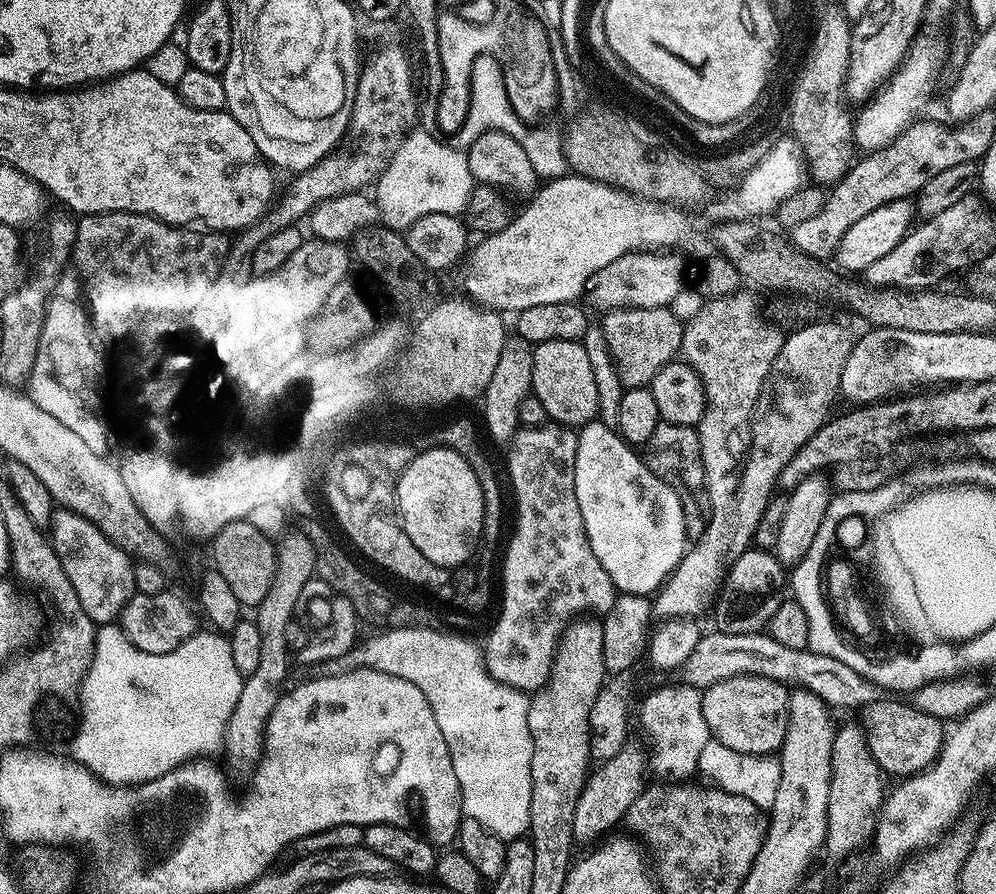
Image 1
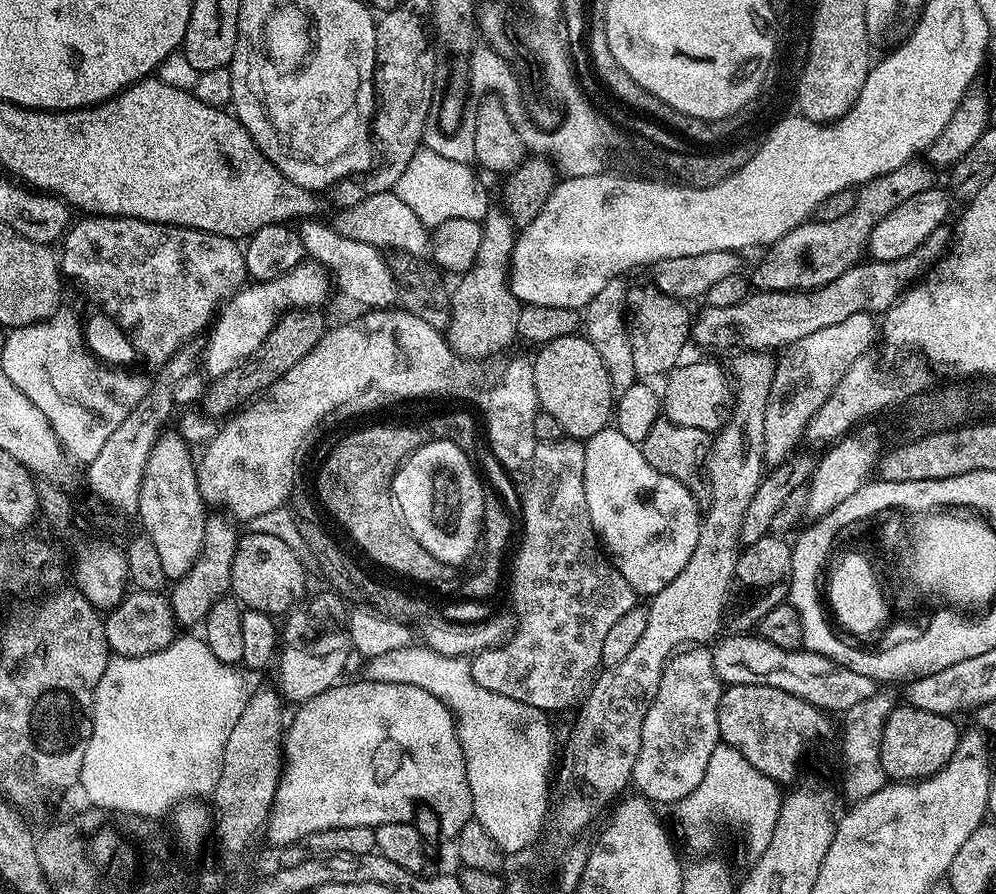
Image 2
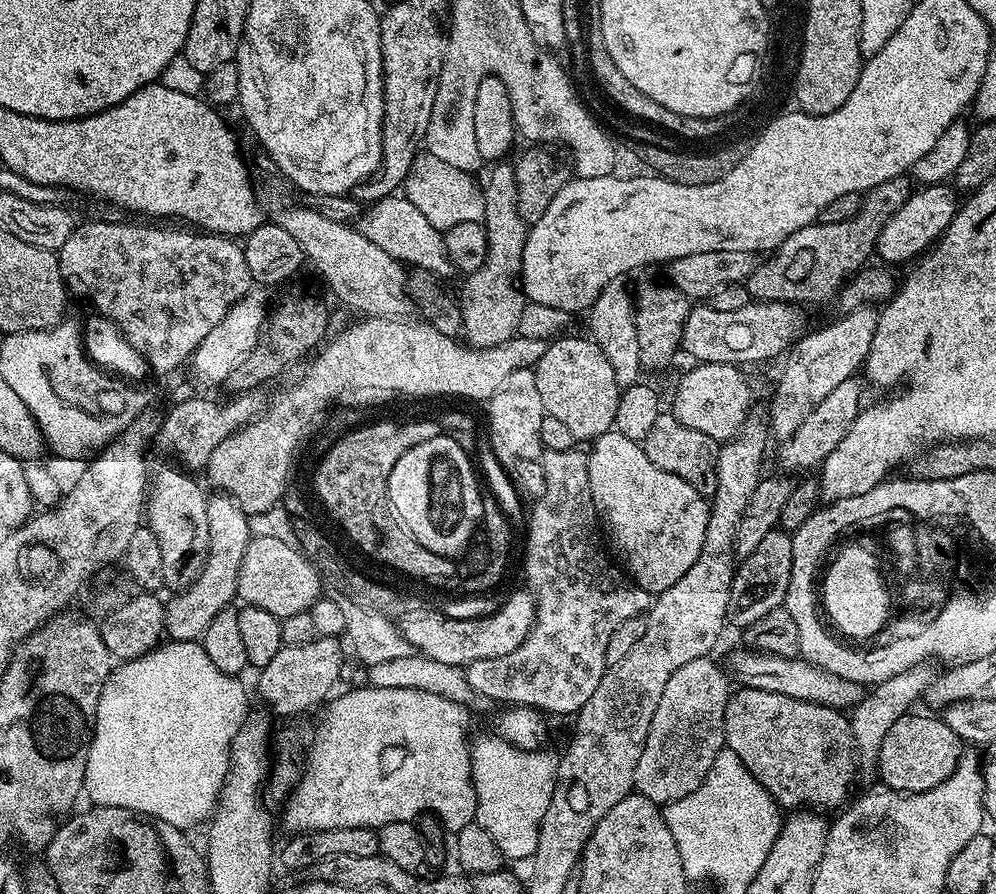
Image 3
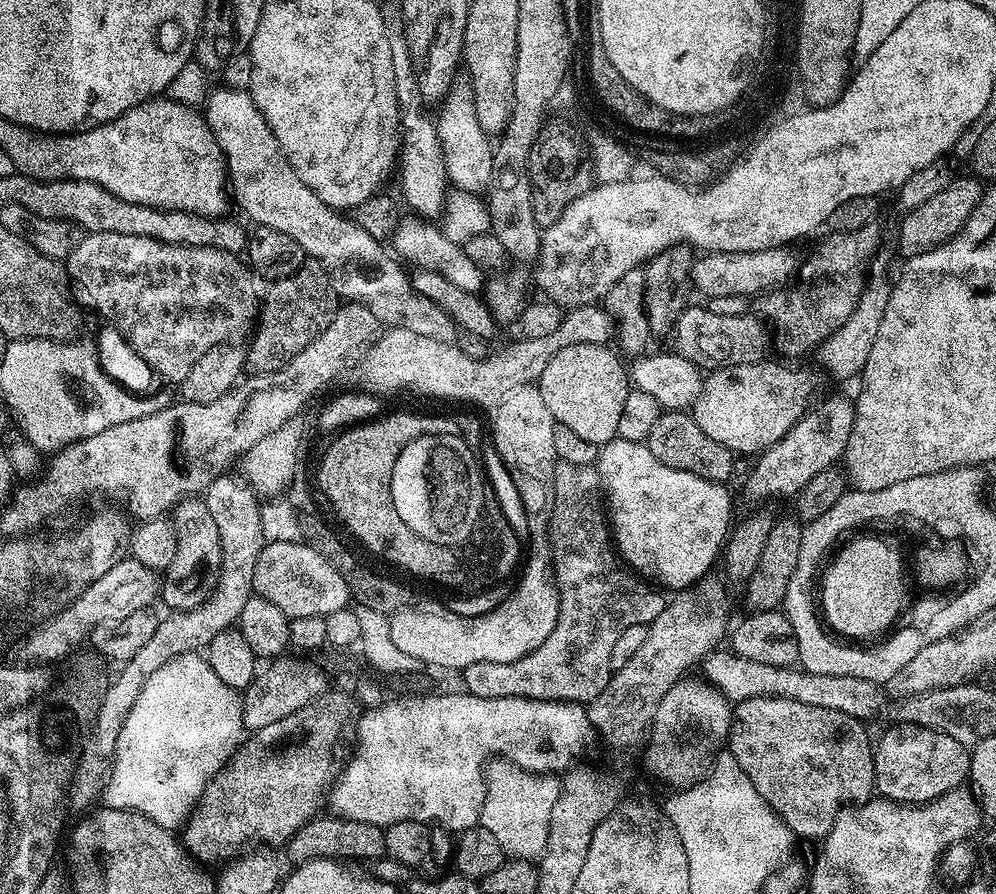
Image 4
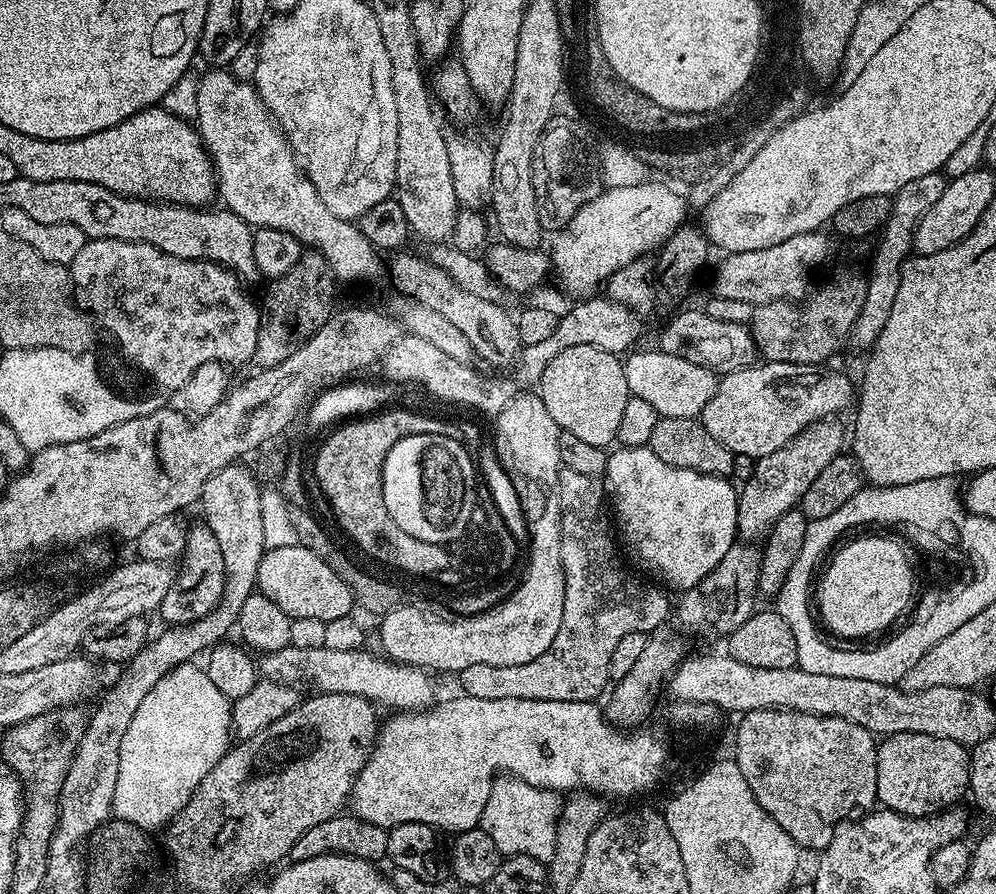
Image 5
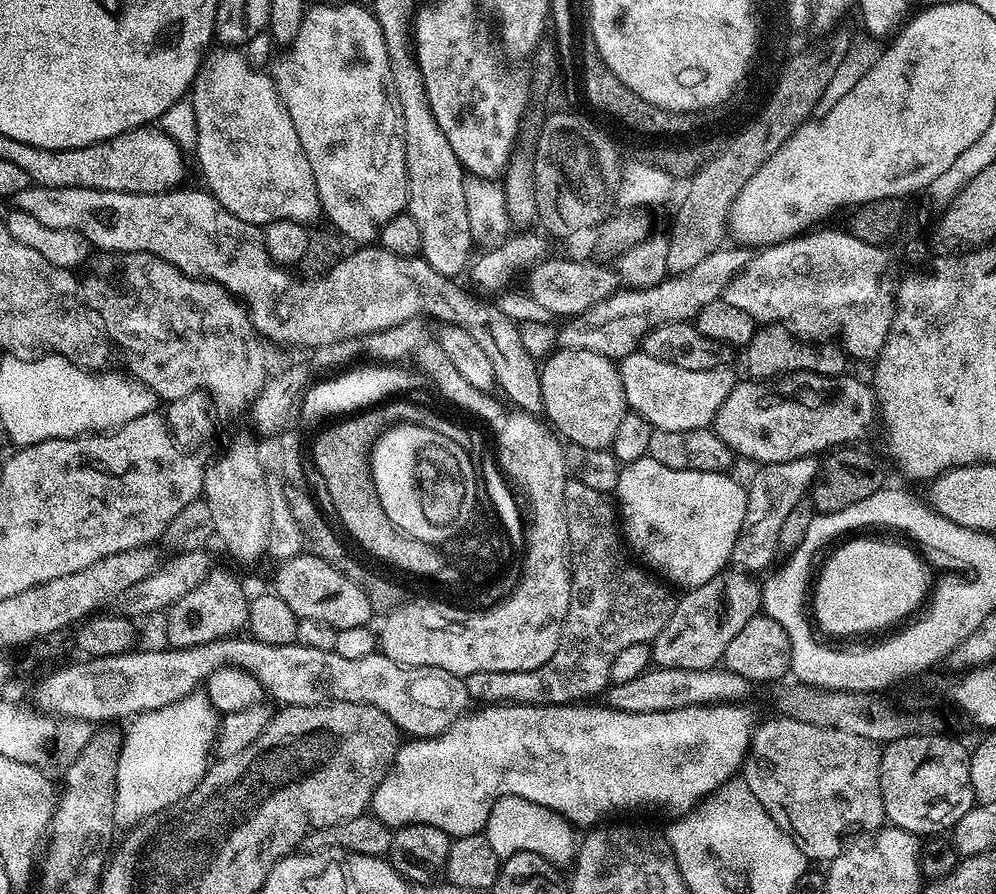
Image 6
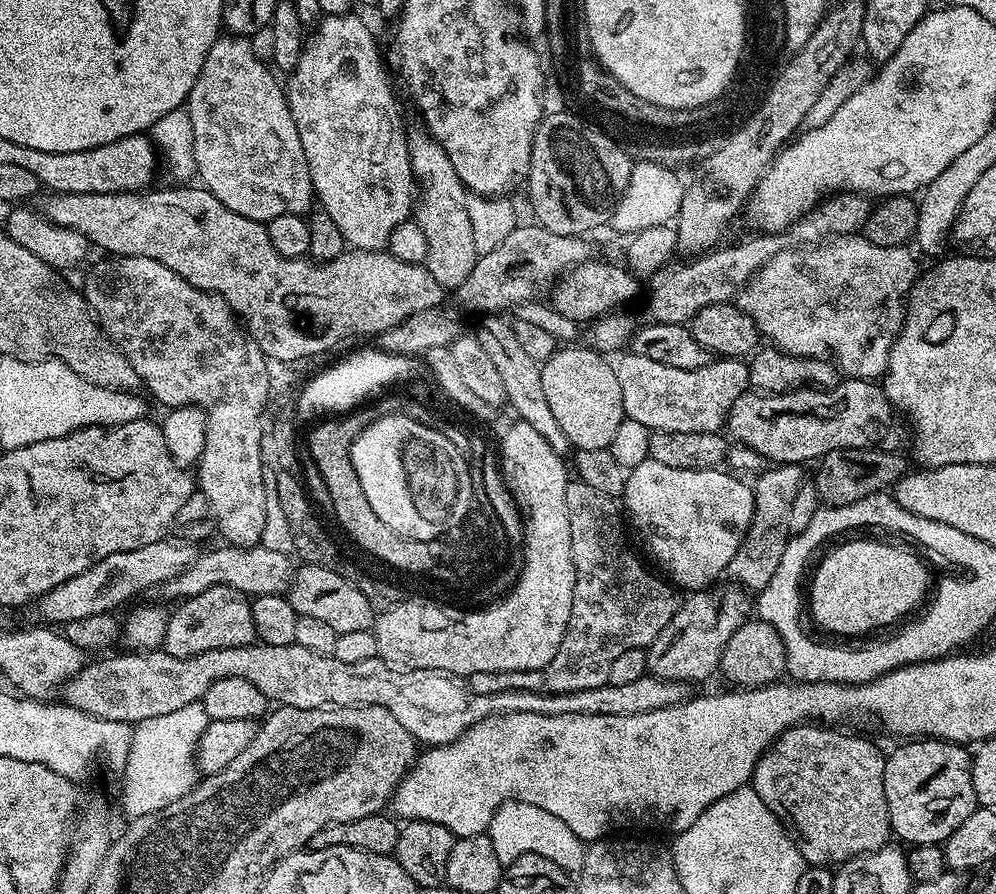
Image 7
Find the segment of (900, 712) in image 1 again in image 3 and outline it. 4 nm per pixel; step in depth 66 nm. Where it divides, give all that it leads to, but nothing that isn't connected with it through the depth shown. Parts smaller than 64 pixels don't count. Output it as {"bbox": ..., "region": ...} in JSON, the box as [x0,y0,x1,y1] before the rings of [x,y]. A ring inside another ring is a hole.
{"bbox":[876,714,962,792],"region":[[[905,714],[882,738],[876,768],[885,789],[893,792],[925,792],[950,778],[962,755],[962,741],[939,716]]]}

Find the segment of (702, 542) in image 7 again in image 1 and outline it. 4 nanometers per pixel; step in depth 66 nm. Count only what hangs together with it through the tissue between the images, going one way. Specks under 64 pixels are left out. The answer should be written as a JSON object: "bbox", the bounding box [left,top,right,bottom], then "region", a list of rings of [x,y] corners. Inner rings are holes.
{"bbox":[574,422,690,597],"region":[[[593,422],[579,429],[574,490],[578,510],[582,510],[582,522],[586,522],[590,546],[594,554],[598,554],[598,562],[602,562],[602,570],[610,574],[617,593],[651,597],[663,588],[665,580],[672,575],[690,544],[680,495],[645,466],[641,453],[623,440],[615,427]]]}

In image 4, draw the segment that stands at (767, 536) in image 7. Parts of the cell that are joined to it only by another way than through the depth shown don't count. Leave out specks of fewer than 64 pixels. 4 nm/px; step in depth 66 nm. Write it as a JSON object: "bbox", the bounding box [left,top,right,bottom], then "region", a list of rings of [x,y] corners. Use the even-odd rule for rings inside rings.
{"bbox":[748,396,855,500],"region":[[[832,396],[813,412],[812,409],[805,411],[804,417],[782,439],[755,457],[756,465],[748,476],[749,494],[756,500],[767,496],[795,497],[814,474],[822,474],[822,470],[833,467],[843,457],[855,417],[855,403],[844,396]]]}

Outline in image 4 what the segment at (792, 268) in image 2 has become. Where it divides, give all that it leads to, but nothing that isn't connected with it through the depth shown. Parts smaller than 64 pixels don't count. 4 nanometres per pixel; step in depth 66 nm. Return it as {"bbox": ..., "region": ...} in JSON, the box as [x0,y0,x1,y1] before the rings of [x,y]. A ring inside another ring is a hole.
{"bbox":[771,222,882,356],"region":[[[871,222],[861,229],[849,232],[829,231],[829,236],[825,240],[818,241],[816,249],[805,258],[804,265],[801,268],[799,265],[798,276],[800,272],[801,278],[808,280],[808,284],[802,285],[801,288],[792,288],[789,292],[773,298],[771,327],[774,329],[774,348],[776,344],[777,350],[782,355],[804,356],[811,348],[812,351],[819,349],[820,343],[830,338],[830,334],[834,334],[834,330],[838,330],[838,326],[842,326],[842,322],[846,322],[846,318],[854,314],[854,306],[858,306],[860,296],[864,293],[864,285],[870,275],[872,257],[882,248],[880,228],[877,224]]]}

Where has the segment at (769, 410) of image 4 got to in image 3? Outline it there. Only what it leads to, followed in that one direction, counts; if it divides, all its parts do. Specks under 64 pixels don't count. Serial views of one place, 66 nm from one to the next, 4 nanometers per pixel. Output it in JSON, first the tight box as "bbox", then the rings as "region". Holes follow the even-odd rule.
{"bbox":[670,364,752,442],"region":[[[702,364],[691,365],[693,368],[676,384],[676,393],[672,396],[670,411],[673,416],[682,422],[682,426],[690,426],[690,430],[702,430],[702,434],[710,434],[718,442],[727,442],[739,433],[744,427],[745,420],[749,419],[748,407],[752,404],[752,388],[743,376],[741,369],[734,364]]]}

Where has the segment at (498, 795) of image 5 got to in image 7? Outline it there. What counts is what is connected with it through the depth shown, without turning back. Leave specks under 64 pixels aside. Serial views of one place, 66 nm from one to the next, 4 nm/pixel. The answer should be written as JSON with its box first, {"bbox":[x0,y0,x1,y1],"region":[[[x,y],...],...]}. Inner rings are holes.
{"bbox":[486,800,585,874],"region":[[[507,800],[502,806],[498,806],[486,835],[490,838],[490,842],[494,842],[494,854],[498,854],[498,862],[501,866],[514,863],[518,858],[522,858],[522,854],[538,854],[542,858],[550,858],[550,862],[554,862],[569,874],[579,874],[584,865],[585,841],[580,840],[578,834],[574,834],[574,830],[570,830],[570,826],[562,822],[562,818],[557,818],[547,810],[542,810],[542,806],[534,806],[530,802]]]}

